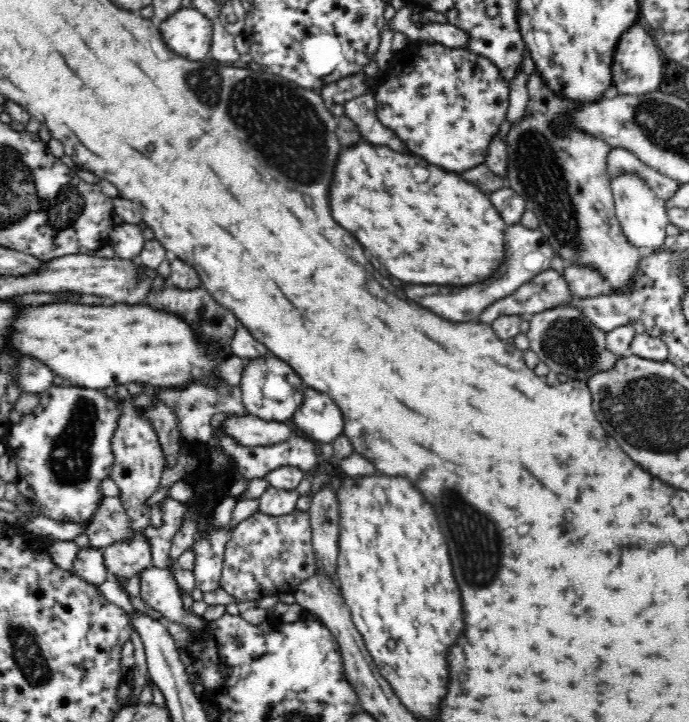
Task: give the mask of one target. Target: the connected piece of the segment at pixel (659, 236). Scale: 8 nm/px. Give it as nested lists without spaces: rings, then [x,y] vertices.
[[[635,172],[620,174],[611,180],[612,194],[614,197],[616,218],[620,221],[621,229],[628,242],[636,248],[653,252],[661,248],[666,238],[666,226],[669,220],[666,206],[661,198],[642,180]]]

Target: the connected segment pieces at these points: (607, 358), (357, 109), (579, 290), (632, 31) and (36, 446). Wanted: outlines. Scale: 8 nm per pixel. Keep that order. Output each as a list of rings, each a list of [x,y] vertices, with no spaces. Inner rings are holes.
[[[563,305],[528,317],[530,328],[527,332],[530,350],[534,351],[540,361],[556,374],[566,374],[578,381],[588,380],[597,372],[610,370],[618,357],[608,351],[603,330],[576,310],[574,305]]]
[[[372,93],[353,98],[343,105],[345,115],[354,121],[365,141],[390,147],[399,153],[411,154],[402,140],[378,119],[376,99]]]
[[[568,264],[563,270],[563,276],[572,295],[577,298],[596,298],[609,293],[609,286],[602,273],[592,265]]]
[[[639,21],[630,26],[628,32],[624,32],[622,38],[618,40],[612,62],[612,84],[618,89],[619,95],[644,96],[652,93],[652,90],[658,90],[664,68],[662,68],[662,60],[658,56],[660,52],[652,39],[653,37],[648,35],[644,29],[644,23]]]
[[[52,385],[40,394],[38,406],[30,414],[22,415],[18,424],[12,424],[10,433],[5,439],[6,446],[14,452],[17,474],[24,478],[29,488],[35,493],[37,506],[46,518],[58,522],[87,523],[98,510],[104,492],[100,482],[110,477],[114,464],[112,453],[112,436],[118,427],[120,418],[120,400],[108,397],[101,389]]]

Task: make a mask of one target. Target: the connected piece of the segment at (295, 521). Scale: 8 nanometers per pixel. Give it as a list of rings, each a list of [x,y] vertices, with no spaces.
[[[258,509],[235,526],[232,538],[226,544],[220,586],[239,602],[259,601],[268,596],[277,596],[282,592],[293,593],[314,573],[309,511],[294,509],[291,513],[282,516],[272,516]]]

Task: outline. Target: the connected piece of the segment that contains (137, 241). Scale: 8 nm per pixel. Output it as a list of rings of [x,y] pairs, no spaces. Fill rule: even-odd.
[[[123,222],[116,225],[110,233],[108,244],[114,249],[115,256],[129,261],[137,261],[142,248],[144,236],[140,225]]]

